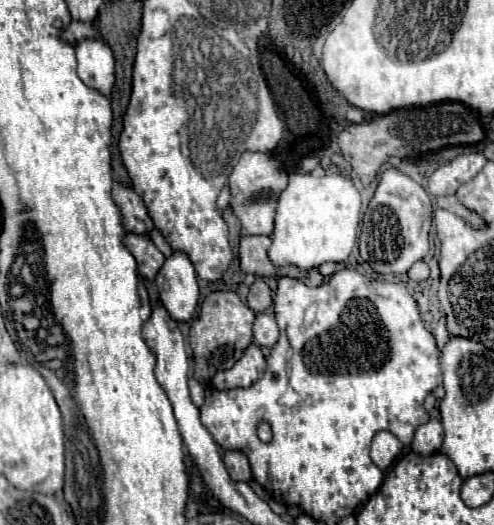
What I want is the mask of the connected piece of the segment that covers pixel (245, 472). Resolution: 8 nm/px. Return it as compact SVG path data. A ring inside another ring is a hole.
M226 451L224 453L224 465L226 465L226 469L234 481L248 483L252 479L250 463L248 463L246 455L242 455L240 451Z

